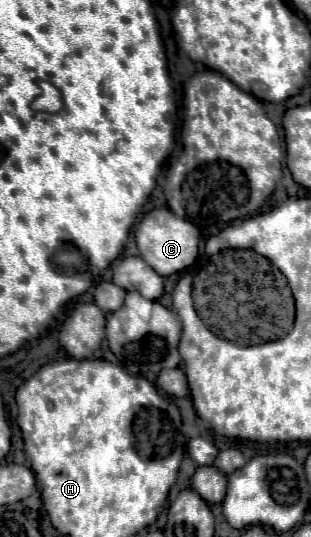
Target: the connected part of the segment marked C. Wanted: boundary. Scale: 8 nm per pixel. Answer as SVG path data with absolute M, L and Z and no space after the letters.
M166 207L152 209L136 227L134 237L136 237L136 245L142 259L146 259L146 263L150 263L150 267L154 267L154 271L158 271L158 275L162 277L184 271L196 261L198 237L200 237L198 229L190 221L180 219Z

